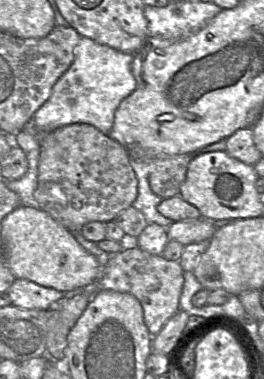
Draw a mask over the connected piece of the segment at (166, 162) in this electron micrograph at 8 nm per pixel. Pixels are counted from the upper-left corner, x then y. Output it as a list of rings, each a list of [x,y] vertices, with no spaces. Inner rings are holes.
[[[180,154],[166,156],[156,160],[137,160],[149,162],[149,185],[151,190],[161,198],[170,198],[180,194],[180,187],[186,178],[186,172],[192,156]]]

